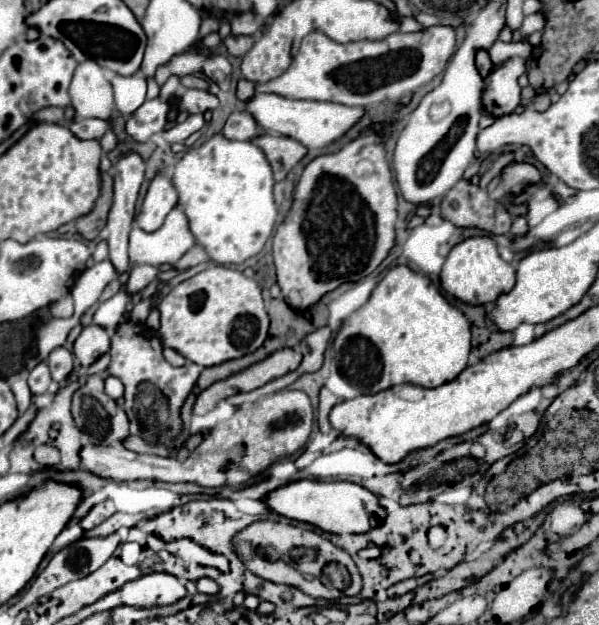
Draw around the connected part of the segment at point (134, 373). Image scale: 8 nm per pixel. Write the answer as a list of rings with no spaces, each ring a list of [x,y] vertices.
[[[123,320],[117,328],[115,334],[111,336],[111,364],[109,364],[109,374],[117,376],[123,386],[125,386],[125,412],[139,424],[141,436],[151,442],[151,444],[163,444],[175,438],[181,432],[181,418],[179,418],[179,408],[185,402],[187,394],[191,392],[193,384],[199,378],[199,372],[203,370],[199,364],[185,364],[181,368],[171,366],[163,358],[163,344],[151,328]]]

